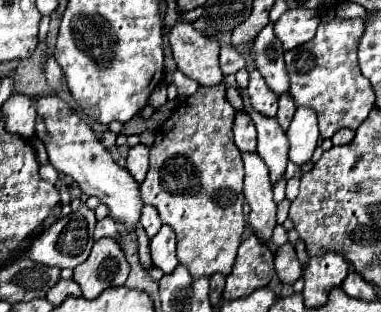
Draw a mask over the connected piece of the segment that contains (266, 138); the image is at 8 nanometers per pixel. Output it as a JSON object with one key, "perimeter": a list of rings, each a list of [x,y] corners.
{"perimeter":[[[241,89],[241,94],[246,111],[250,118],[254,120],[254,126],[258,130],[258,156],[270,168],[270,182],[276,184],[284,176],[286,164],[288,164],[290,144],[288,144],[286,132],[280,128],[276,118],[264,118],[262,114],[256,114],[250,104],[247,89]]]}

